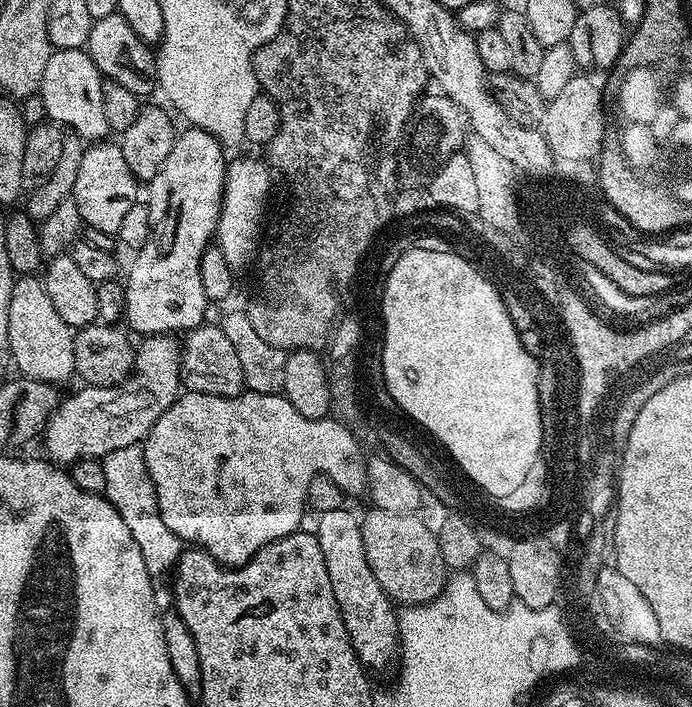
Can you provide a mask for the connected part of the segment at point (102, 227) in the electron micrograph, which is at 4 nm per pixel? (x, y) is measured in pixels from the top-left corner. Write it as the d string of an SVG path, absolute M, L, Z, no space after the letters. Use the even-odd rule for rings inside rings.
M92 142L85 147L70 198L75 201L89 229L114 234L118 226L122 226L122 218L130 211L130 206L138 202L138 181L134 174L130 174L130 166L126 166L119 143L108 143Z

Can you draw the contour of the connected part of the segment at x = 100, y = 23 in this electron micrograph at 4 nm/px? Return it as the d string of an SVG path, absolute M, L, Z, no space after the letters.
M119 11L114 14L106 14L106 18L98 18L92 22L92 29L86 45L88 57L98 66L100 75L105 81L122 86L130 90L130 94L141 98L147 98L158 88L156 66L158 56L155 51L130 27L130 22L120 15Z

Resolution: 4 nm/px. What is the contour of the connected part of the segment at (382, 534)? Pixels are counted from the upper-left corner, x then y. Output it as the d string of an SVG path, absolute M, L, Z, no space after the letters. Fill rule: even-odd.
M375 506L369 509L369 512L360 520L360 529L362 530L362 546L366 550L366 562L370 562L370 570L374 578L378 578L378 586L382 586L384 593L400 606L429 604L431 600L438 598L438 594L442 594L448 582L450 572L445 568L444 559L438 550L435 531L431 527L428 529L419 520L419 515L387 512Z

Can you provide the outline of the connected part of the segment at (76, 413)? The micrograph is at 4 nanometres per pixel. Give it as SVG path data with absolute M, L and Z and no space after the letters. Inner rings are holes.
M169 334L150 336L139 342L132 375L124 383L114 388L84 386L81 392L63 397L42 433L49 461L70 466L76 460L95 460L114 450L122 450L122 446L139 444L154 422L158 422L164 411L178 399L182 392L181 341Z

